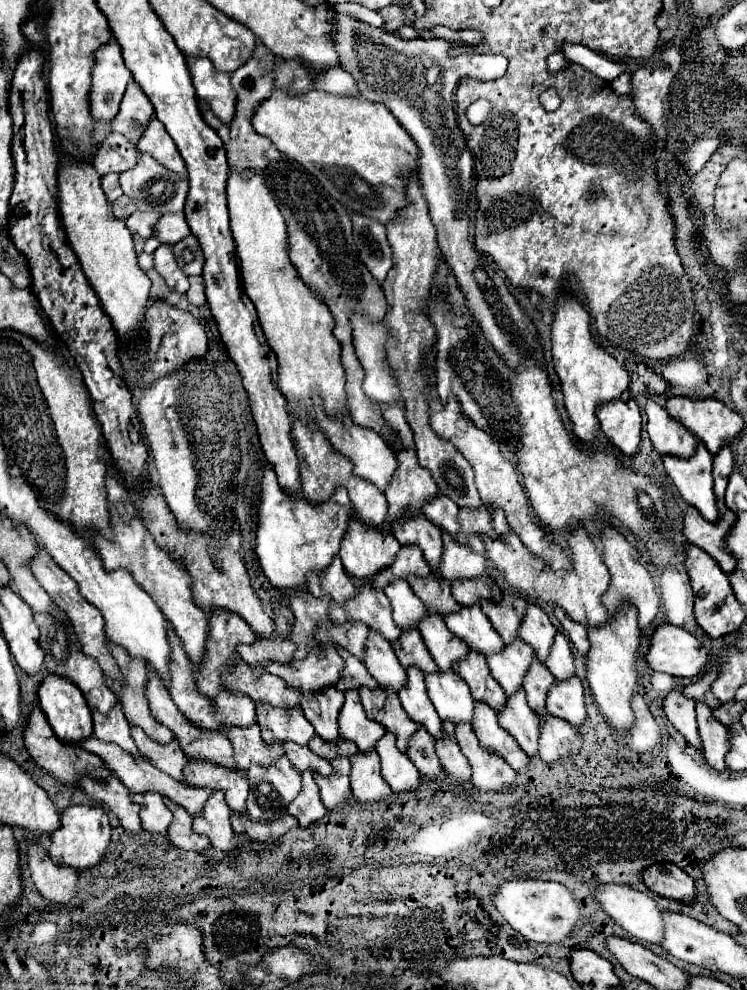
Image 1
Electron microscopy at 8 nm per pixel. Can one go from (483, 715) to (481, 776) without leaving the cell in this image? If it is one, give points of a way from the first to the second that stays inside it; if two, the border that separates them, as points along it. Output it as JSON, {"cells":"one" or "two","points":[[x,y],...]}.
{"cells":"two","points":[[471,724],[480,743],[485,748],[499,753],[512,766],[512,769],[515,769],[517,772]]}

